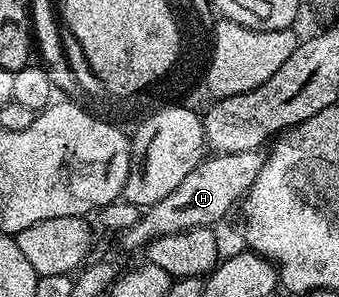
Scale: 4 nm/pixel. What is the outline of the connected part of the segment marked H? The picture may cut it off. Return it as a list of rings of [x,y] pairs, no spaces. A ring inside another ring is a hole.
[[[259,149],[244,153],[214,153],[203,158],[198,167],[192,169],[192,173],[188,173],[172,193],[168,193],[168,197],[164,197],[164,201],[156,201],[156,205],[143,210],[140,221],[130,227],[130,235],[126,235],[126,239],[130,239],[130,243],[145,245],[160,235],[218,225],[233,207],[235,210],[245,199],[256,177],[260,177],[266,157],[267,152]]]

